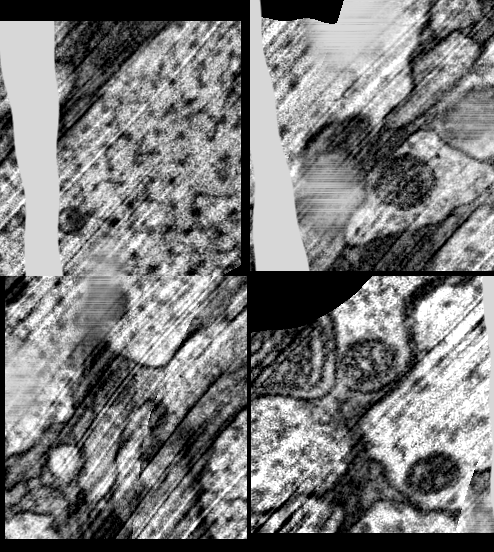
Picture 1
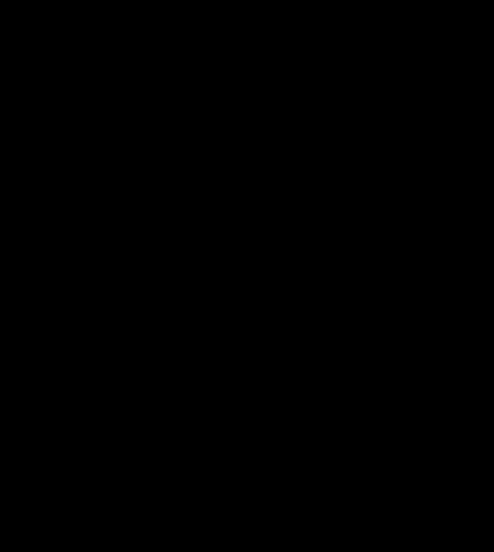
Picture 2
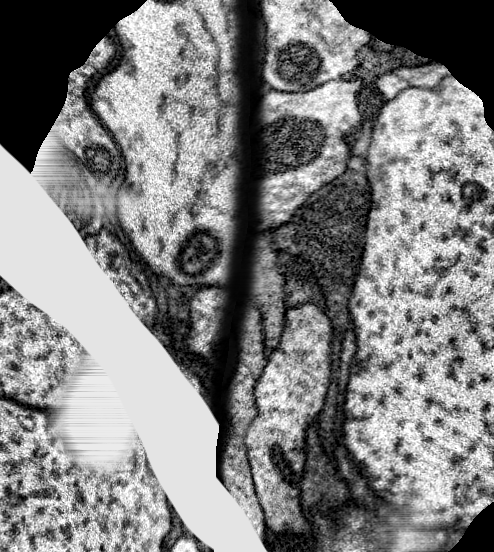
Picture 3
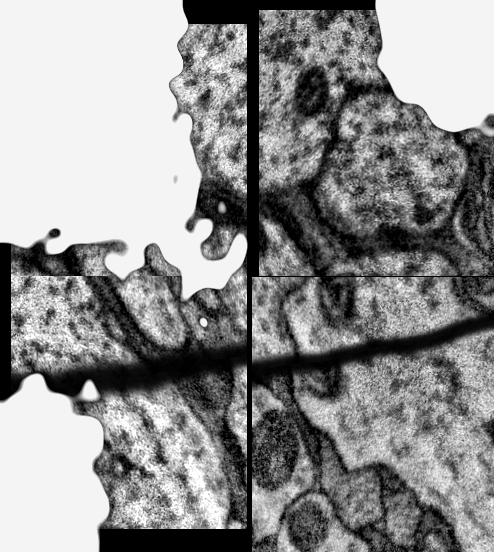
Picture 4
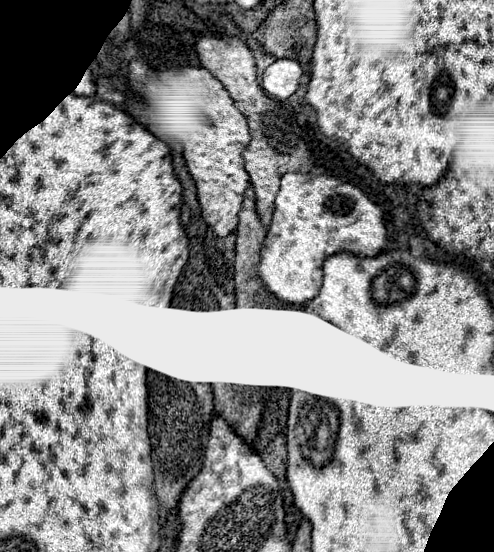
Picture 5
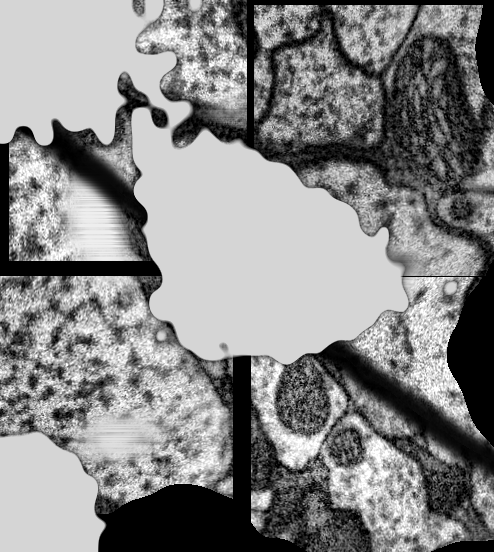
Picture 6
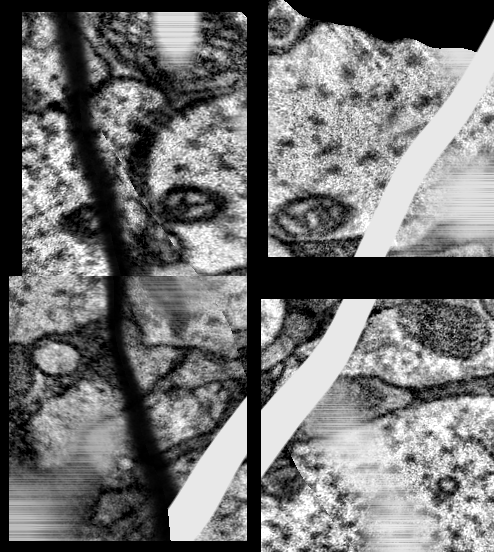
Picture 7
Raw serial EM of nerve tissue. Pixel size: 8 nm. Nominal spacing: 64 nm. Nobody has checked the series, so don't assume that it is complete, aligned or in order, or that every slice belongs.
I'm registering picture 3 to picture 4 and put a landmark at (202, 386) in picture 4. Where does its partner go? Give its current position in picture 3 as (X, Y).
(345, 206)

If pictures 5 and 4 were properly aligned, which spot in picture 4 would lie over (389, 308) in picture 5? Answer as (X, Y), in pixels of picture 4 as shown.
(347, 305)

